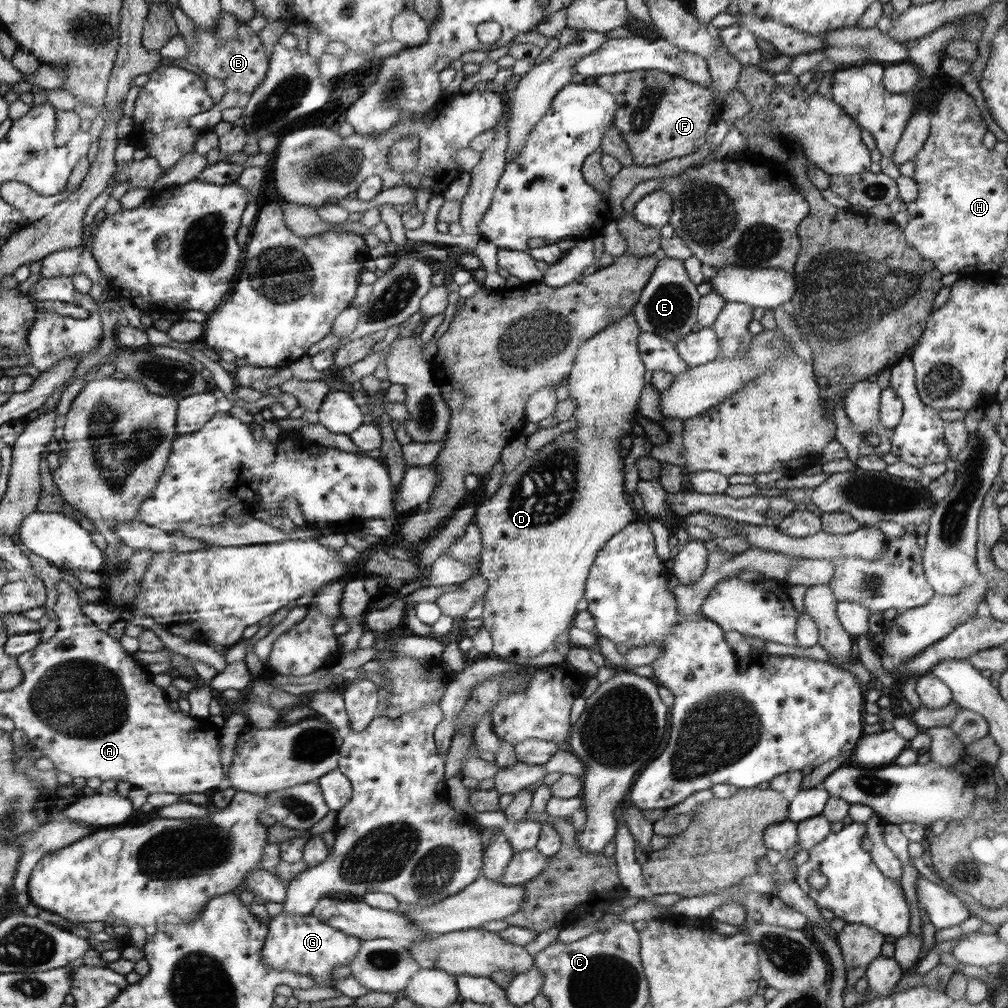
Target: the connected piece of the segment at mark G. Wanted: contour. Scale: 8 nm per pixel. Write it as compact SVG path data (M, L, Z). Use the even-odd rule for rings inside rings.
M283 912L270 919L268 928L268 939L262 950L263 964L278 970L308 974L320 988L329 986L334 968L350 965L363 943L362 939L340 932L312 914L302 916Z

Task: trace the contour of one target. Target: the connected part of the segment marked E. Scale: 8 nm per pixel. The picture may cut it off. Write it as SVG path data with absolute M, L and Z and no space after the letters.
M661 252L657 257L659 266L646 284L633 313L643 332L656 334L676 344L681 338L691 334L692 326L696 324L696 310L699 310L700 296L696 292L697 285L688 278L684 270L683 260L667 257Z

